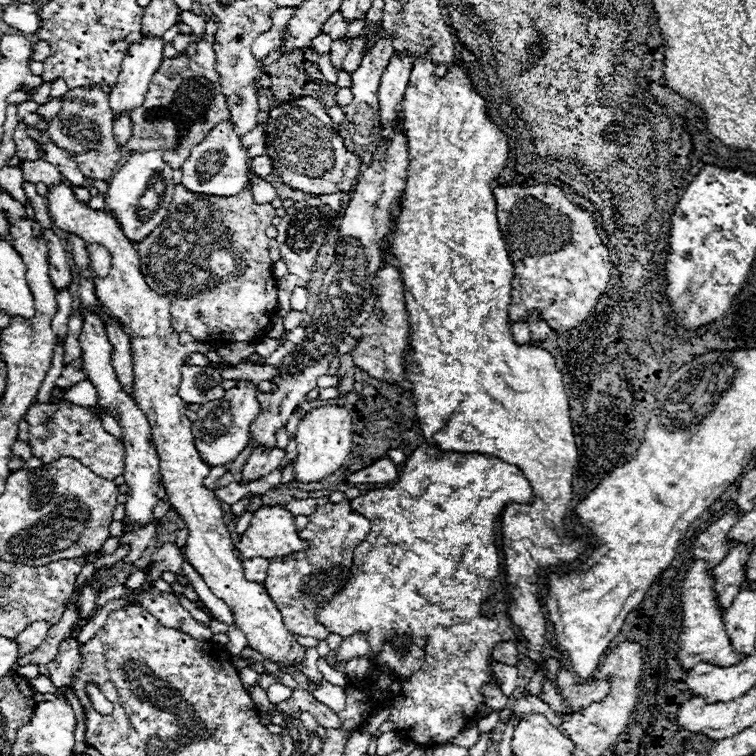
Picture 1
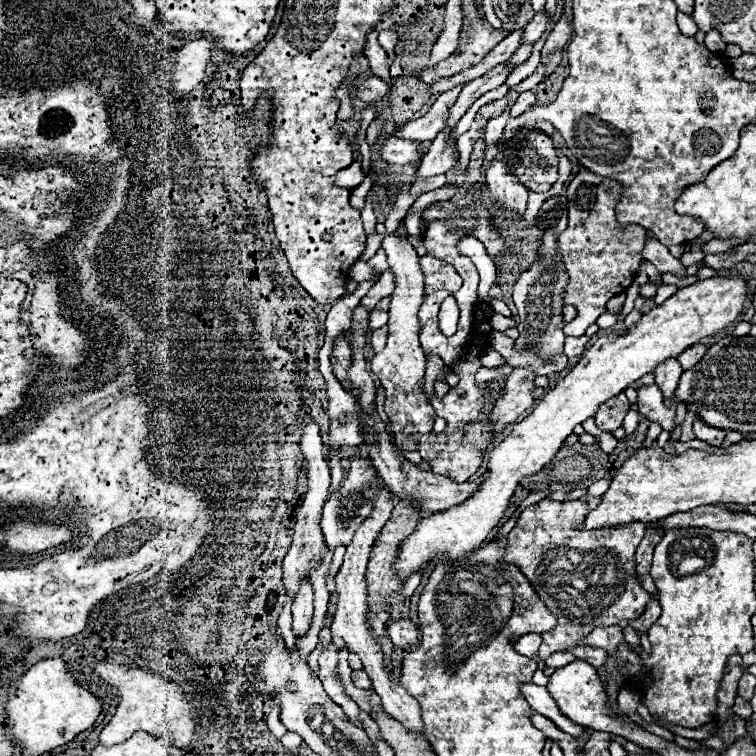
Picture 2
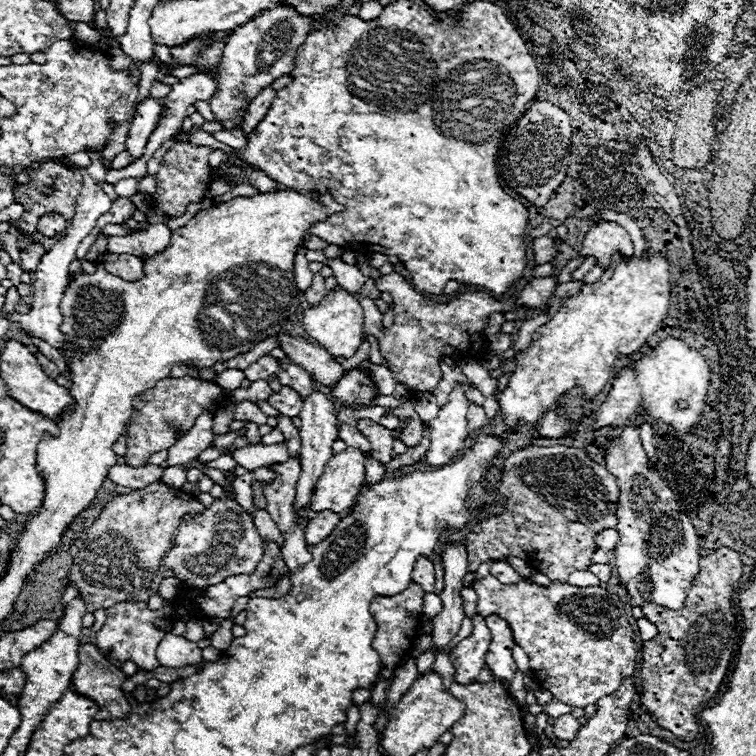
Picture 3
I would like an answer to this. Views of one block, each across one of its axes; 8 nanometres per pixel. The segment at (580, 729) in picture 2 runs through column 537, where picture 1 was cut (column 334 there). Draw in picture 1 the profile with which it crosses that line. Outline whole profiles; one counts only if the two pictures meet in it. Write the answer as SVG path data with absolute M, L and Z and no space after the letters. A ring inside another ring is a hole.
M322 680L318 686L312 684L312 682L308 682L308 684L310 684L310 686L308 686L310 694L312 694L316 700L322 700L322 702L324 702L328 708L332 708L334 712L340 712L340 710L346 708L346 694L344 694L344 690L342 690L340 686L334 686L334 684L326 682L326 680Z

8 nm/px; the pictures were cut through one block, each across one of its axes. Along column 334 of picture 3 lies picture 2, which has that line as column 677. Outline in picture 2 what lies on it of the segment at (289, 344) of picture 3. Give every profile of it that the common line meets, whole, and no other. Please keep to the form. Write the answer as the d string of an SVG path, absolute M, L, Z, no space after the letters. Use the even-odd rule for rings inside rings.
M676 358L666 360L664 364L660 364L660 366L654 368L654 384L660 388L660 392L662 392L662 396L666 400L674 396L674 390L676 390L676 384L678 384L682 372L684 370L676 362Z

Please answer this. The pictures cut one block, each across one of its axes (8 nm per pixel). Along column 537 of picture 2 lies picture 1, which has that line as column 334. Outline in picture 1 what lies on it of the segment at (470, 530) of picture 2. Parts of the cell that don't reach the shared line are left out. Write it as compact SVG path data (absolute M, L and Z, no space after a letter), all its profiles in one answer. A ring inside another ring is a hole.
M320 406L308 412L296 432L298 458L294 460L294 480L298 482L320 482L334 474L352 450L352 416L342 406Z

